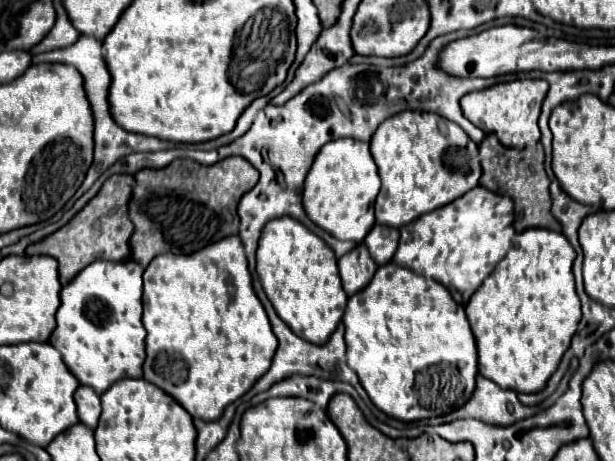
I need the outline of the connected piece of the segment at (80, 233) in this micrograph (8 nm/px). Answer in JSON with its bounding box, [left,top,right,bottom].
[26,175,134,285]

